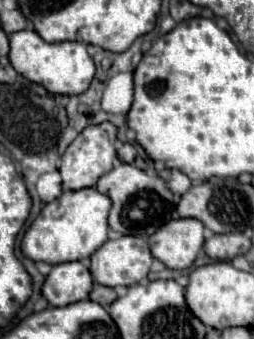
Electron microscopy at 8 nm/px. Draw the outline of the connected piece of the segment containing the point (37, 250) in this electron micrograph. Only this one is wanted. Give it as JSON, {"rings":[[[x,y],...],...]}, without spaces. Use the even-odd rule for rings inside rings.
{"rings":[[[95,188],[63,192],[63,196],[45,204],[21,240],[21,252],[33,262],[63,264],[89,258],[107,240],[107,214],[111,200]]]}

